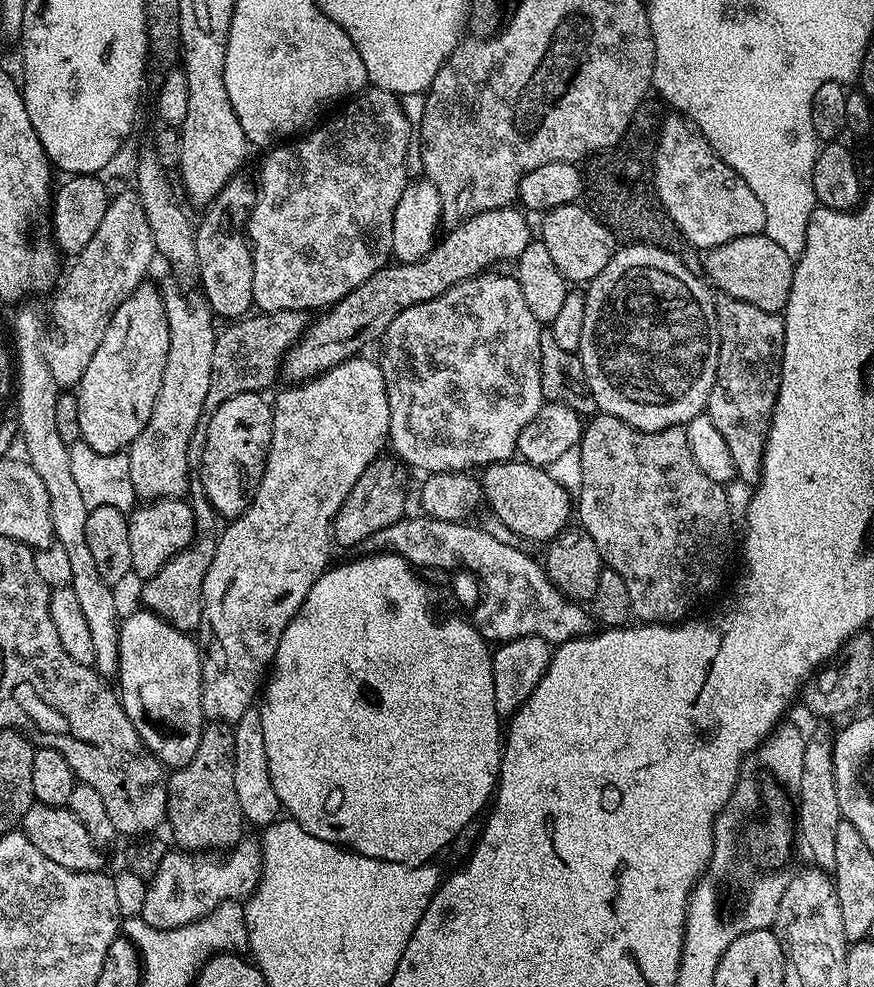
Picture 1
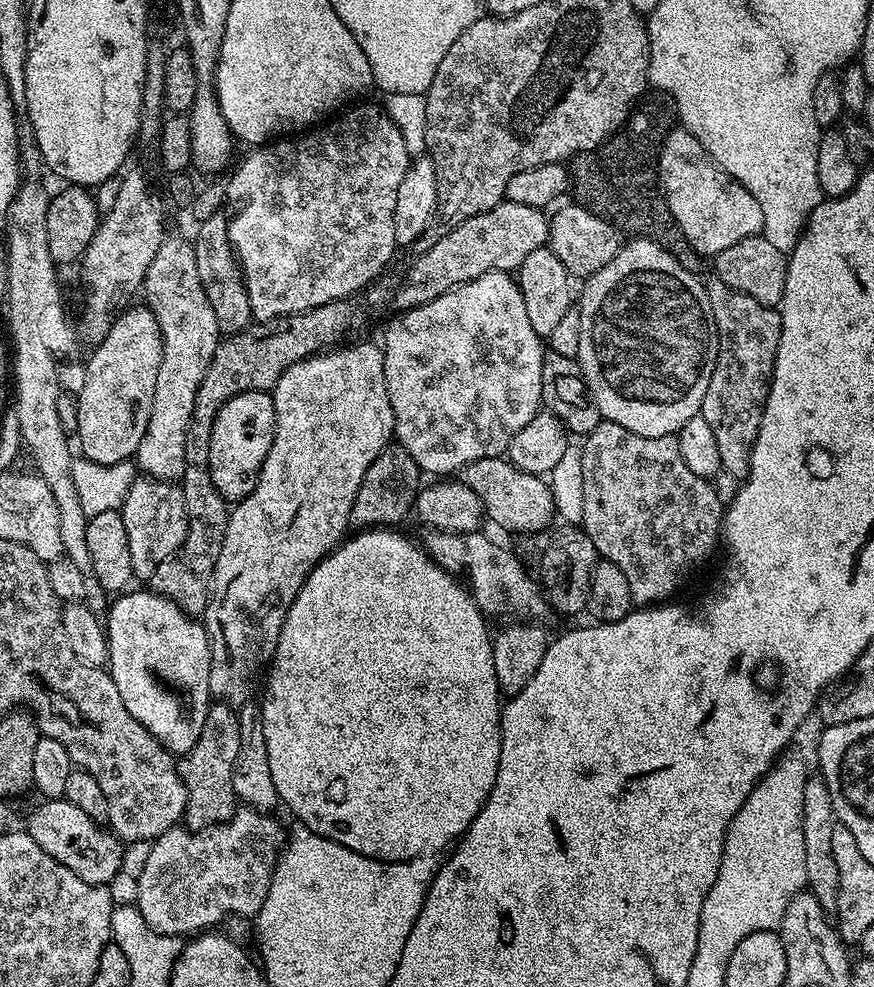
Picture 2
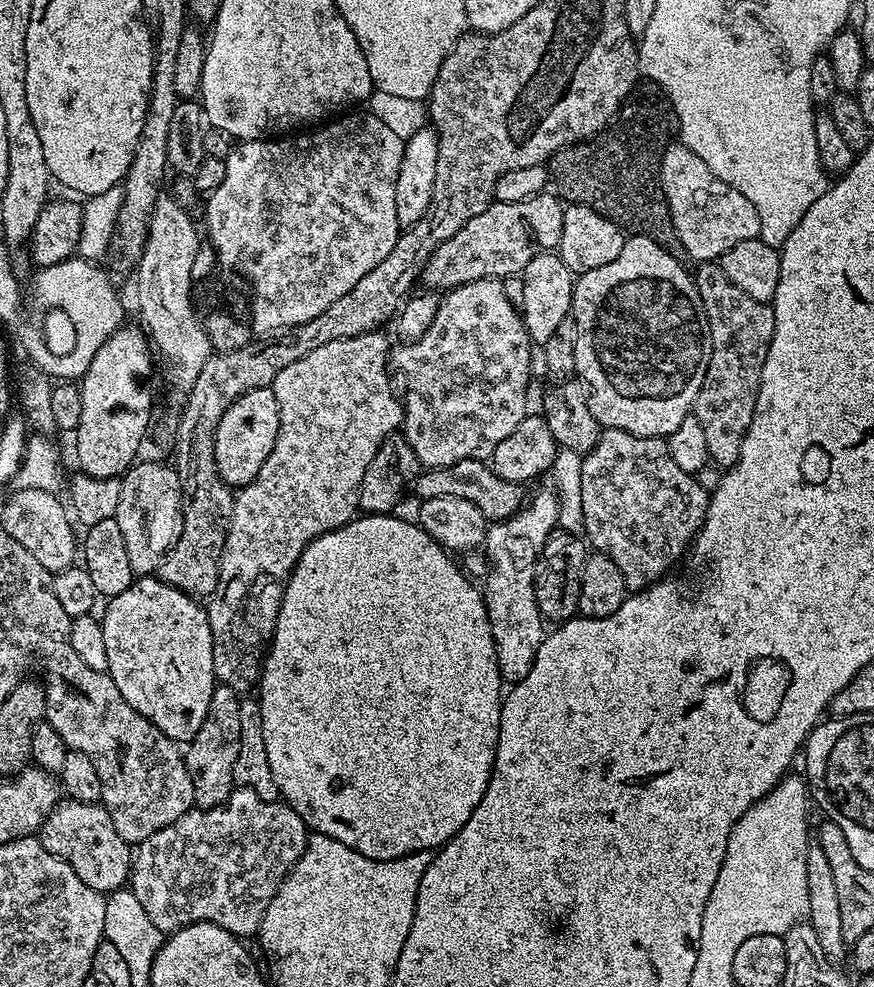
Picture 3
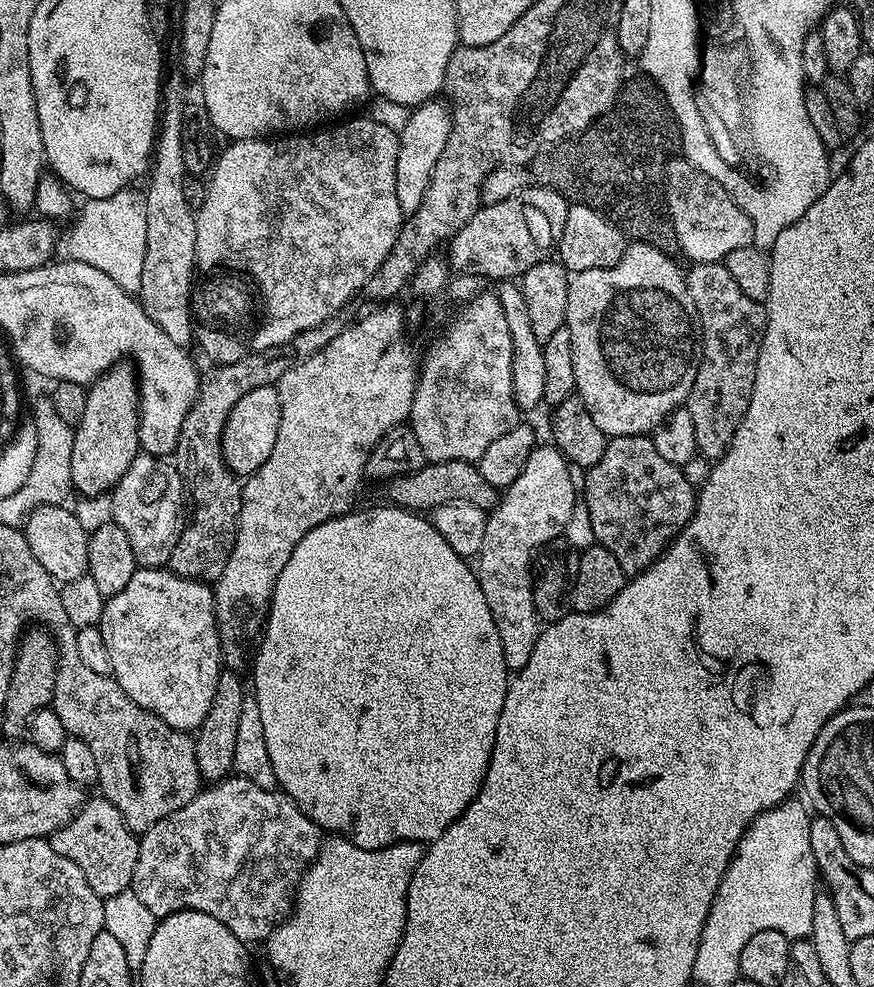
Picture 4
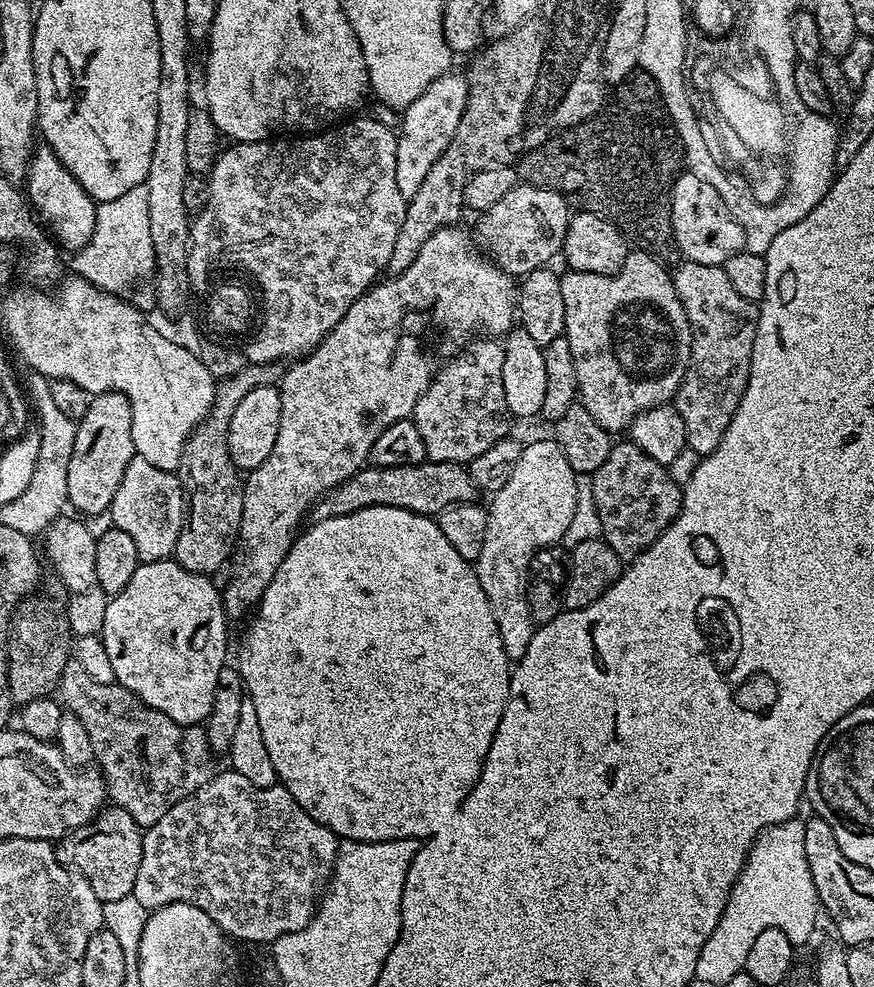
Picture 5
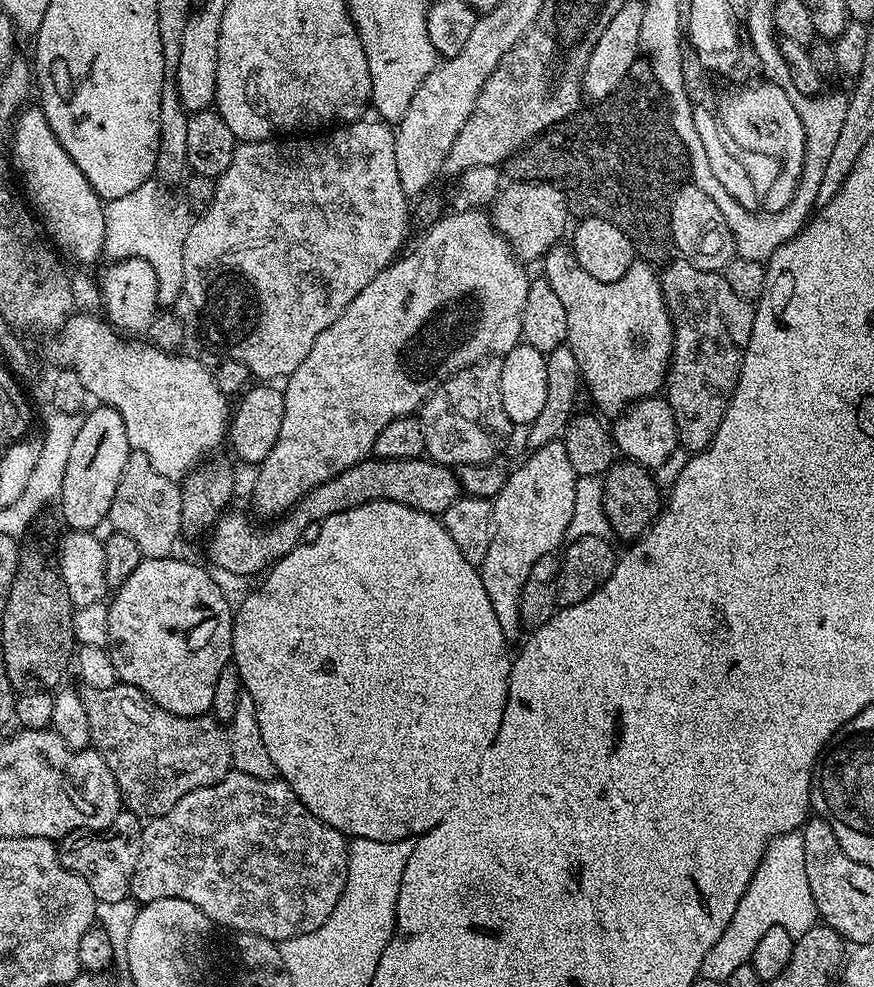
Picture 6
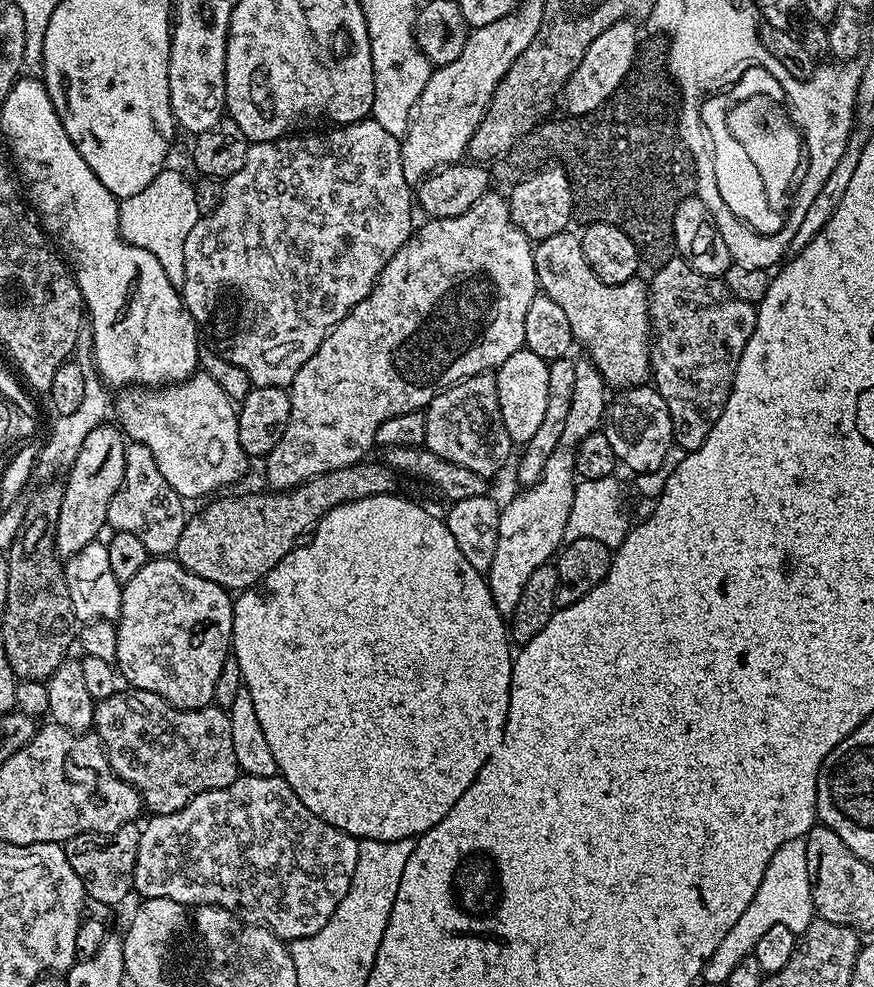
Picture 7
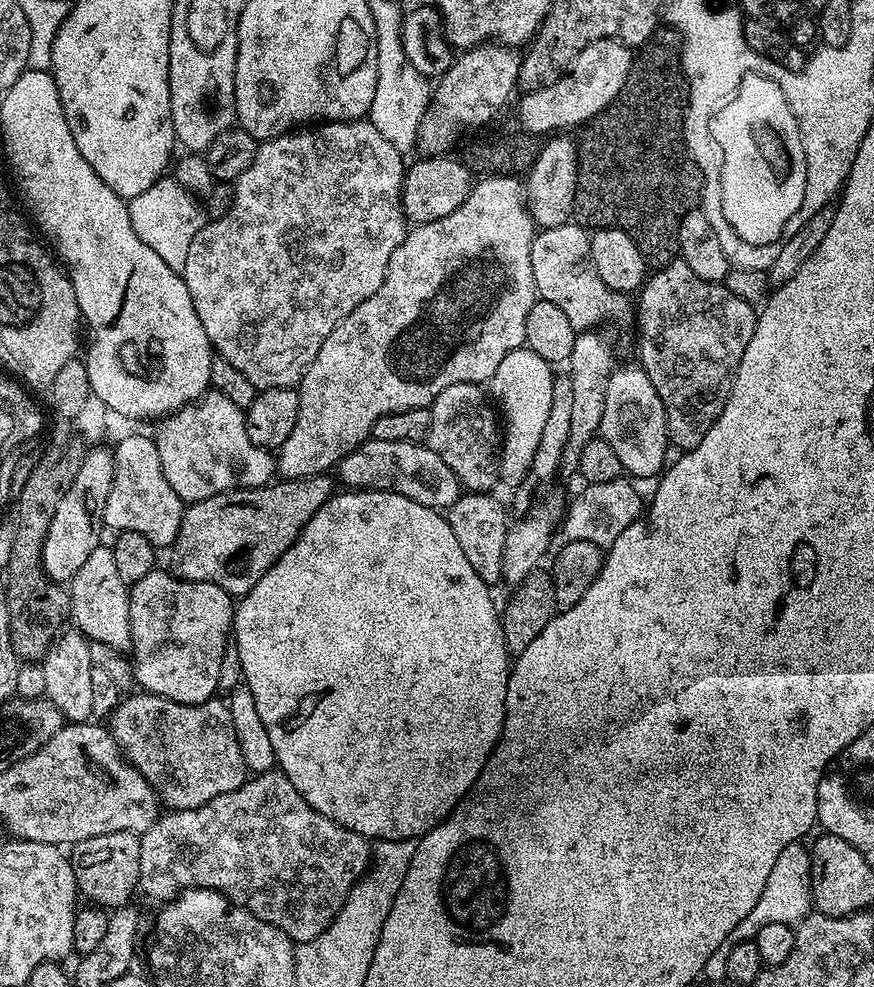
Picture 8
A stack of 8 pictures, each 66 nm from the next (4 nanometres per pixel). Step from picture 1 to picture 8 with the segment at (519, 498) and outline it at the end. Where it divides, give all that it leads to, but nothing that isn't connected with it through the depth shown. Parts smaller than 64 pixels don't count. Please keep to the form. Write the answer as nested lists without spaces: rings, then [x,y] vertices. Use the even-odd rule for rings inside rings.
[[[331,475],[307,476],[286,480],[277,479],[262,488],[233,488],[230,492],[214,494],[205,500],[191,501],[184,509],[184,517],[178,526],[178,534],[174,538],[170,555],[172,555],[171,571],[182,580],[194,582],[210,582],[222,590],[226,590],[233,598],[245,596],[286,554],[286,550],[300,536],[300,532],[322,510],[324,503],[334,494]]]

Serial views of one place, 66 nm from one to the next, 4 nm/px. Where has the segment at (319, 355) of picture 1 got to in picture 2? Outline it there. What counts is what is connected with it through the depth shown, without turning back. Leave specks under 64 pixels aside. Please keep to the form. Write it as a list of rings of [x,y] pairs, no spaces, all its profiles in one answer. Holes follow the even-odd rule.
[[[504,200],[498,206],[474,218],[466,218],[466,222],[437,235],[437,240],[409,266],[400,288],[398,284],[393,291],[391,307],[396,307],[396,310],[417,308],[487,272],[515,273],[532,251],[547,245],[549,217],[544,215],[534,206]]]

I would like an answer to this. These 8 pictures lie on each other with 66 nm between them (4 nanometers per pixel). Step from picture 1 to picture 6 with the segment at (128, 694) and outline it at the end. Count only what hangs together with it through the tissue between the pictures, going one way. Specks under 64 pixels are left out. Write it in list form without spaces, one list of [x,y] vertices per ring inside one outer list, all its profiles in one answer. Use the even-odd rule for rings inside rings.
[[[163,556],[162,558],[154,558],[153,560],[147,558],[141,559],[138,570],[134,570],[134,574],[130,574],[130,578],[126,578],[126,582],[122,582],[122,586],[115,589],[114,595],[108,604],[107,649],[110,658],[114,662],[116,675],[123,683],[142,690],[154,703],[162,706],[162,710],[170,710],[170,714],[178,714],[179,716],[203,716],[211,709],[212,703],[214,702],[214,685],[218,682],[218,674],[222,674],[222,670],[230,663],[232,658],[232,622],[234,619],[234,608],[233,605],[228,605],[228,600],[224,597],[224,592],[220,589],[219,582],[211,576],[213,573],[207,567],[204,567],[205,569],[199,568],[198,565],[191,564],[188,560],[176,559],[172,556]]]

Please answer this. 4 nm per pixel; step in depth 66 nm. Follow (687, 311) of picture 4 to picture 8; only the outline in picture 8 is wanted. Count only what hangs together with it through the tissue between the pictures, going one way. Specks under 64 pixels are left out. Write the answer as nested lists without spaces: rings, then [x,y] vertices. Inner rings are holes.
[[[569,222],[539,229],[533,235],[530,246],[530,270],[534,270],[537,297],[554,302],[554,306],[566,314],[570,326],[574,326],[577,333],[599,329],[603,320],[620,320],[628,312],[629,297],[607,288],[588,259],[586,241],[589,236],[589,229]]]

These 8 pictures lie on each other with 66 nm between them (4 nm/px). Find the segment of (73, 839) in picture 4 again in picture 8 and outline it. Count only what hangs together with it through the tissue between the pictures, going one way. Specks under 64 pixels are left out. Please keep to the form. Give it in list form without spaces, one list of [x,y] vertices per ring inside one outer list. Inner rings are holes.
[[[115,832],[102,834],[98,838],[86,838],[71,845],[70,859],[76,887],[85,901],[105,910],[125,907],[132,895],[137,895],[140,875],[138,858],[140,857],[140,836],[134,832]]]

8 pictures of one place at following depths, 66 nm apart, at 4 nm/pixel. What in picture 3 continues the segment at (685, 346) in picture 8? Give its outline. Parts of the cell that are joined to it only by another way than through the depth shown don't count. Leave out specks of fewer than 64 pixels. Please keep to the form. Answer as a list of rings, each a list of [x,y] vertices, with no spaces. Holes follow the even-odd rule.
[[[700,262],[695,267],[694,279],[710,326],[712,353],[702,390],[698,390],[694,415],[706,434],[709,461],[727,470],[738,462],[746,430],[750,430],[754,418],[762,366],[766,366],[766,354],[774,338],[774,310],[771,304],[758,302],[758,298],[750,298],[750,294],[738,290],[738,286],[726,278],[719,263]]]

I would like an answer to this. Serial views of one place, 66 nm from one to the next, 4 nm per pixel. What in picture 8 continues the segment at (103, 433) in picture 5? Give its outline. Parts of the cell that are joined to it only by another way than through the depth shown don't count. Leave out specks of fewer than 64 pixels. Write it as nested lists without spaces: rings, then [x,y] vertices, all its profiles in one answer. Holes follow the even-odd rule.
[[[92,446],[83,453],[82,466],[74,477],[74,486],[62,494],[58,510],[54,510],[54,522],[46,530],[46,542],[42,546],[42,572],[47,579],[67,585],[82,570],[82,562],[99,547],[99,530],[104,526],[106,498],[110,498],[110,486],[114,486],[114,458],[111,447]]]

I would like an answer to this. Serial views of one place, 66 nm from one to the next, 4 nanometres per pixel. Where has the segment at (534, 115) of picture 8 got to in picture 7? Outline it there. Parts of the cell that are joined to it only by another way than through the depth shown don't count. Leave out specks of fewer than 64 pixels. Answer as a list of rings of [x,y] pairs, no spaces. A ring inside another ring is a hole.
[[[632,21],[614,22],[610,30],[602,30],[594,42],[590,42],[590,50],[582,54],[582,62],[570,74],[570,78],[564,84],[562,101],[564,100],[564,112],[569,116],[581,116],[598,110],[608,99],[615,94],[616,81],[624,74],[624,69],[630,67],[632,55],[636,53],[634,48],[634,23]]]

